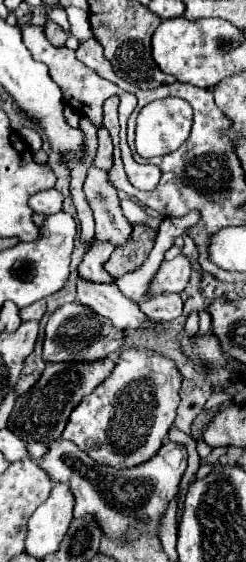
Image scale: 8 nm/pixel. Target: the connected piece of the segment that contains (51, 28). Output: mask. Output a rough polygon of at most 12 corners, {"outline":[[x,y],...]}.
{"outline":[[47,20],[45,34],[53,46],[65,46],[67,34],[59,24]]}

